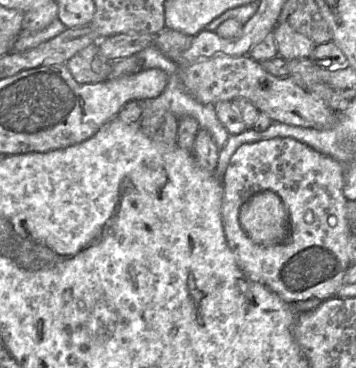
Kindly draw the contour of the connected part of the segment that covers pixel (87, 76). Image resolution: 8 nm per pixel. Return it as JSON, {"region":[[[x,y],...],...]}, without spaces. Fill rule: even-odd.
{"region":[[[95,42],[76,53],[66,65],[78,83],[100,83],[110,78],[113,61],[101,53]]]}

